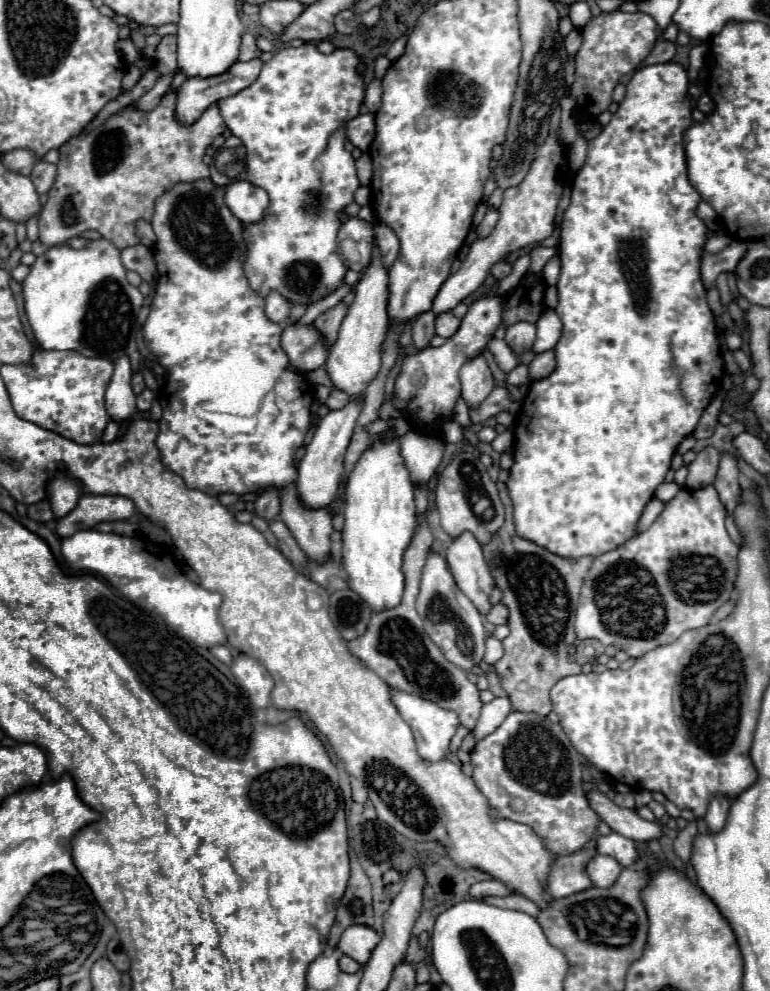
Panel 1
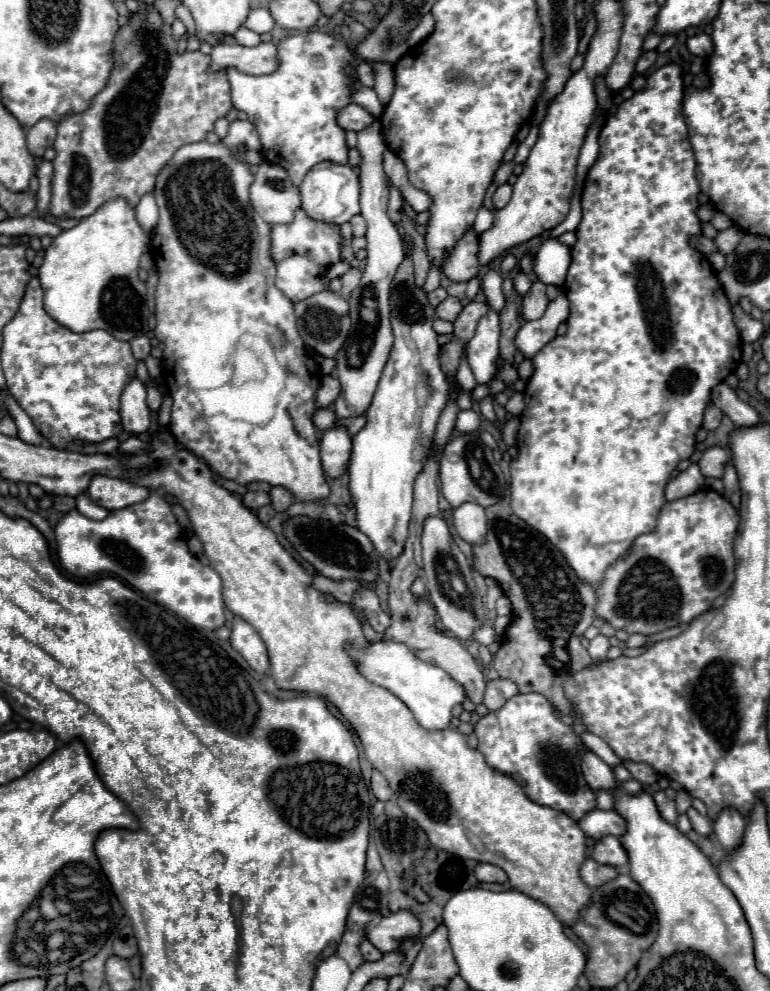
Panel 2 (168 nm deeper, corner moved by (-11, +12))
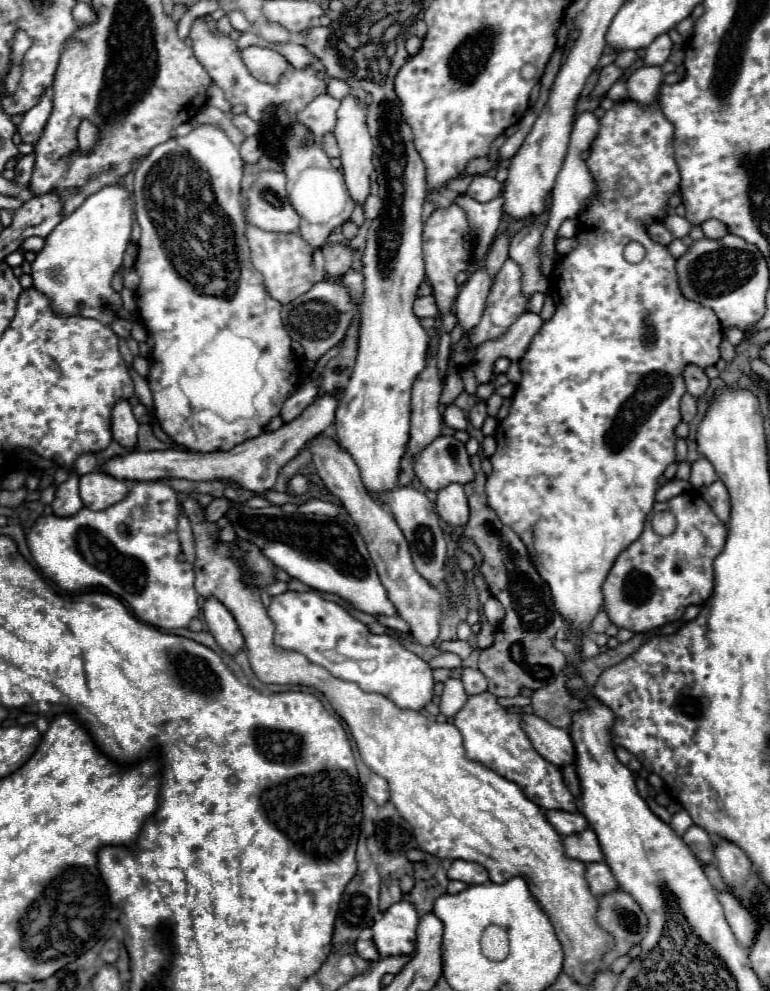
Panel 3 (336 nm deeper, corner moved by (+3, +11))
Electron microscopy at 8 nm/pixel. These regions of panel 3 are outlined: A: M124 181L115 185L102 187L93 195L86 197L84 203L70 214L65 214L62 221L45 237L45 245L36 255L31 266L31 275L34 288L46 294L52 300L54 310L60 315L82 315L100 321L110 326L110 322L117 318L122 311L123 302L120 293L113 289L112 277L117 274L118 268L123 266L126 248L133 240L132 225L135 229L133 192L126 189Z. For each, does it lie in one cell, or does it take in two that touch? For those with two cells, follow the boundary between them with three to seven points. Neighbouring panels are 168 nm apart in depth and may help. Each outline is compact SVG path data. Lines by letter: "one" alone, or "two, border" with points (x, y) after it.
A: one

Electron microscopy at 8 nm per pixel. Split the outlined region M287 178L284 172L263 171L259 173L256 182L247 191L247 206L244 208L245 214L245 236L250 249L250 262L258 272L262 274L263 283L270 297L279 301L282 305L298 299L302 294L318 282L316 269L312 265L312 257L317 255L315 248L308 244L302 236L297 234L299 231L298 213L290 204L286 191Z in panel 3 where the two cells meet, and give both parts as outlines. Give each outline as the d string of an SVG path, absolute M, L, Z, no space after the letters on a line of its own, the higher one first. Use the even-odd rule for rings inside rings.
M263 171L247 191L245 220L268 232L297 234L298 213L290 204L284 172Z
M246 222L245 236L250 249L250 262L262 274L264 286L270 297L282 305L298 299L318 282L319 276L314 275L316 269L312 265L312 257L317 255L317 252L299 234L263 231Z

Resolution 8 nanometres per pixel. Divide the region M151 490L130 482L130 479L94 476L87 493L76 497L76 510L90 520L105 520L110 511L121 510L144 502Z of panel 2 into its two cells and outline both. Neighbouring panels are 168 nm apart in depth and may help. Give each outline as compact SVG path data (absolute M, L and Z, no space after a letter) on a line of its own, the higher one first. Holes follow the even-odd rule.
M94 476L88 485L89 499L106 510L121 510L144 502L151 496L151 490L130 482L130 479Z
M87 493L76 497L75 500L77 512L80 512L83 516L86 516L86 518L90 518L90 520L105 520L106 517L110 515L109 510L98 506L98 504L94 504L94 502L89 499L89 496L87 496Z

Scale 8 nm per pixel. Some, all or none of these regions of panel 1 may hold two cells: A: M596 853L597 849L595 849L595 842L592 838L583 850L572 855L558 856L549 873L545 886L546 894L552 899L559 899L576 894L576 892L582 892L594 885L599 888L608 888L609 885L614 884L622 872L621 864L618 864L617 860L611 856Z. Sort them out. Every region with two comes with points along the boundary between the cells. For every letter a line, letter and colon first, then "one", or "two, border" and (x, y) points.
A: two, border (595, 852), (585, 864), (585, 873), (593, 885)

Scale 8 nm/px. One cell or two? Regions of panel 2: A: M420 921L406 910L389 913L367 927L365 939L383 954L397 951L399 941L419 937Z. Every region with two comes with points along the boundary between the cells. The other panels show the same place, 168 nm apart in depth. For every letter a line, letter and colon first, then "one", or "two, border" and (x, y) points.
A: one

